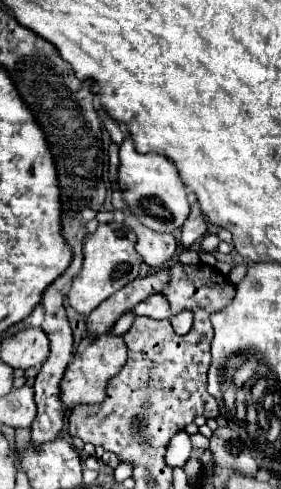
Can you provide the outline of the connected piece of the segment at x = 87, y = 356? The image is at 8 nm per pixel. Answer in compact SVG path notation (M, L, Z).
M109 333L91 339L85 337L81 341L81 345L77 347L75 357L71 359L71 363L65 369L65 375L61 379L61 403L67 409L73 409L77 405L91 405L91 403L101 403L105 399L105 387L107 381L117 375L117 371L121 371L121 367L125 365L127 359L127 347L123 343L123 337L111 337Z

